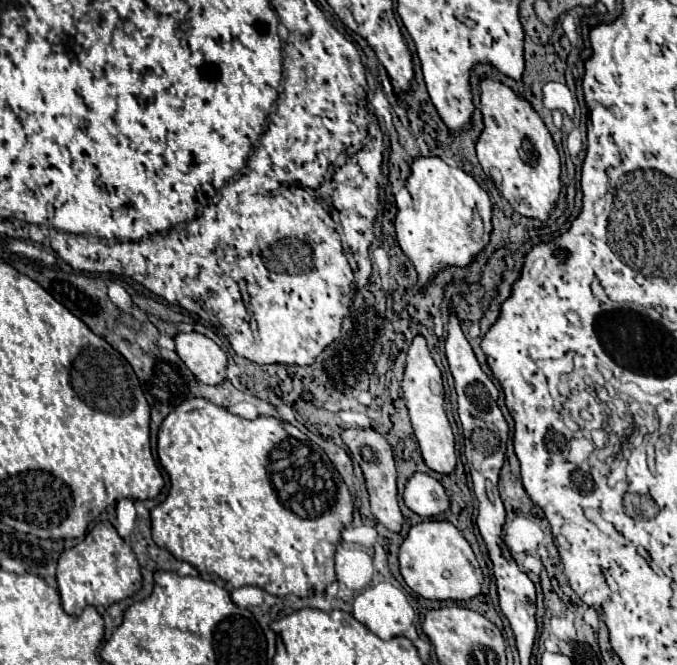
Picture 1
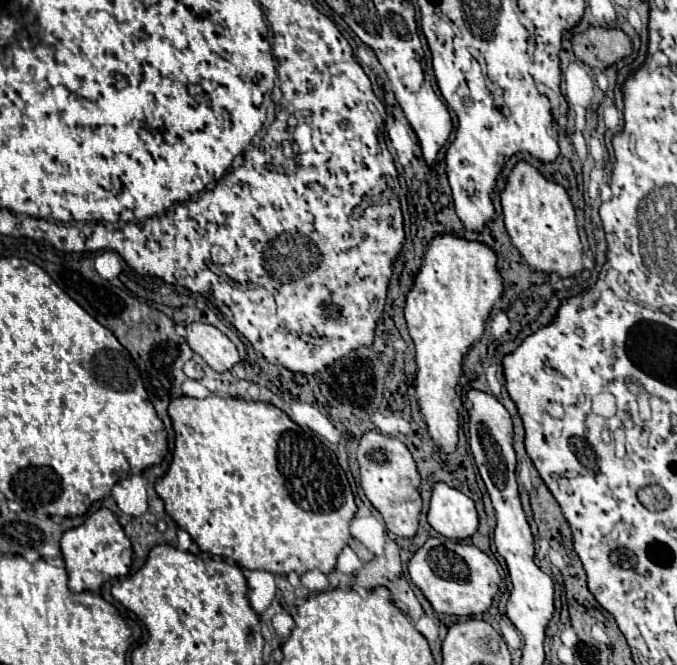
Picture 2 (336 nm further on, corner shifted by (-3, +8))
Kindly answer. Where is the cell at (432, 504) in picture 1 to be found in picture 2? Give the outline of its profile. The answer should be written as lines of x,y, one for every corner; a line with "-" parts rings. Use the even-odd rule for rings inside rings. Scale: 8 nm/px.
436,483
428,523
448,539
470,539
478,531
478,513
470,497
446,483

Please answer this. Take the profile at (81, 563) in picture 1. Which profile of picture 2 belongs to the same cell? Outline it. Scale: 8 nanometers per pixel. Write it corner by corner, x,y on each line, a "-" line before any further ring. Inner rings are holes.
108,509
94,511
80,527
74,527
62,535
62,555
68,573
68,587
74,593
96,593
106,581
126,577
132,563
132,545
124,535
124,529

